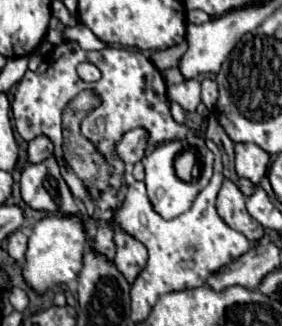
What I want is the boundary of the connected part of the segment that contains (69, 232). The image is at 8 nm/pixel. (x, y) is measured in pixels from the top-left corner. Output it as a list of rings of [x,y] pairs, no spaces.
[[[46,215],[34,225],[28,239],[28,253],[24,265],[26,283],[38,293],[44,293],[52,285],[76,279],[82,269],[82,255],[86,245],[88,245],[88,233],[78,215],[58,215],[58,217]]]

